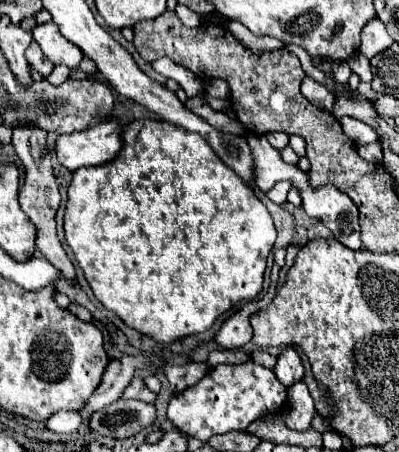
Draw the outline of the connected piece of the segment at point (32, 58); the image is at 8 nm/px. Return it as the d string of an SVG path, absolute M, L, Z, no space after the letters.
M32 41L30 47L26 49L26 59L28 59L28 63L30 63L42 77L48 77L48 75L52 73L52 69L54 69L54 63L50 63L50 59L46 59L46 57L42 55L38 43L34 43L34 41Z

